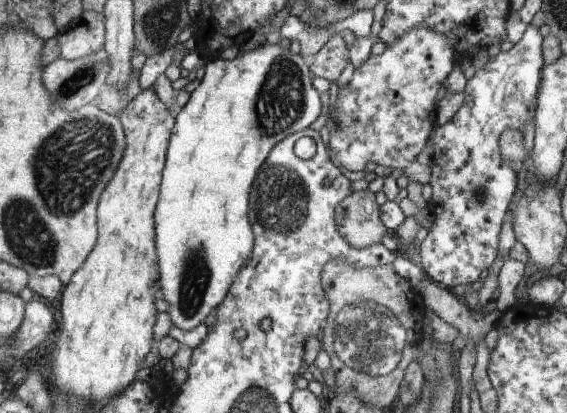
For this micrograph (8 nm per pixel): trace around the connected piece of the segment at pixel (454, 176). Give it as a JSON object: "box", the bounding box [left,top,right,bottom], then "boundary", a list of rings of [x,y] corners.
{"box":[419,24,542,289],"boundary":[[[528,24],[521,38],[513,44],[509,50],[506,50],[506,52],[498,52],[496,56],[487,58],[486,62],[484,62],[480,68],[477,70],[474,69],[472,78],[465,81],[465,87],[463,90],[464,102],[460,104],[460,108],[456,110],[454,116],[452,116],[447,123],[444,123],[441,126],[437,125],[433,130],[434,134],[431,136],[431,147],[433,148],[432,158],[434,159],[434,164],[432,164],[431,167],[430,178],[430,183],[433,188],[433,197],[432,200],[429,200],[429,210],[432,210],[435,219],[433,225],[429,228],[426,240],[421,242],[419,251],[421,254],[421,267],[424,269],[424,272],[426,272],[427,277],[432,281],[436,281],[450,289],[452,289],[454,285],[462,286],[472,284],[476,278],[480,276],[480,272],[486,270],[486,268],[492,264],[492,260],[494,260],[494,256],[496,256],[498,230],[500,230],[502,218],[504,218],[504,214],[506,214],[508,202],[510,202],[510,198],[512,198],[512,194],[514,194],[514,190],[516,190],[516,172],[514,172],[514,168],[511,165],[506,164],[505,159],[501,156],[500,138],[505,130],[517,129],[520,133],[524,132],[526,124],[532,120],[532,116],[535,116],[535,103],[537,102],[537,92],[540,90],[541,71],[542,54],[540,54],[540,34],[538,34],[536,27],[532,26],[532,24]]]}

